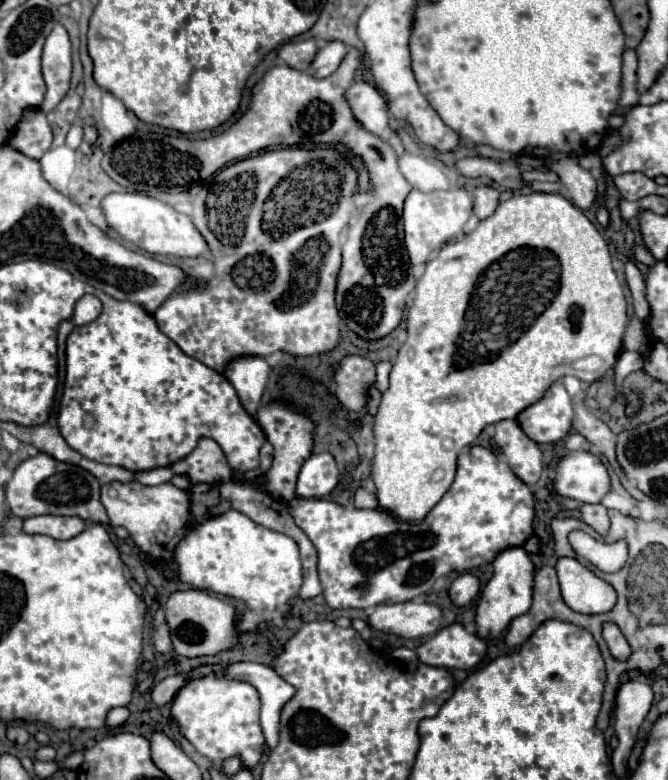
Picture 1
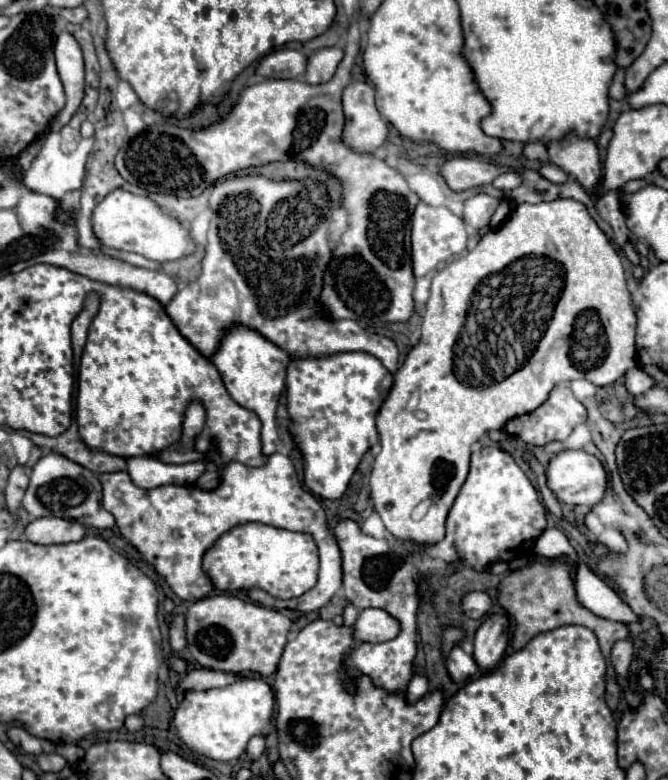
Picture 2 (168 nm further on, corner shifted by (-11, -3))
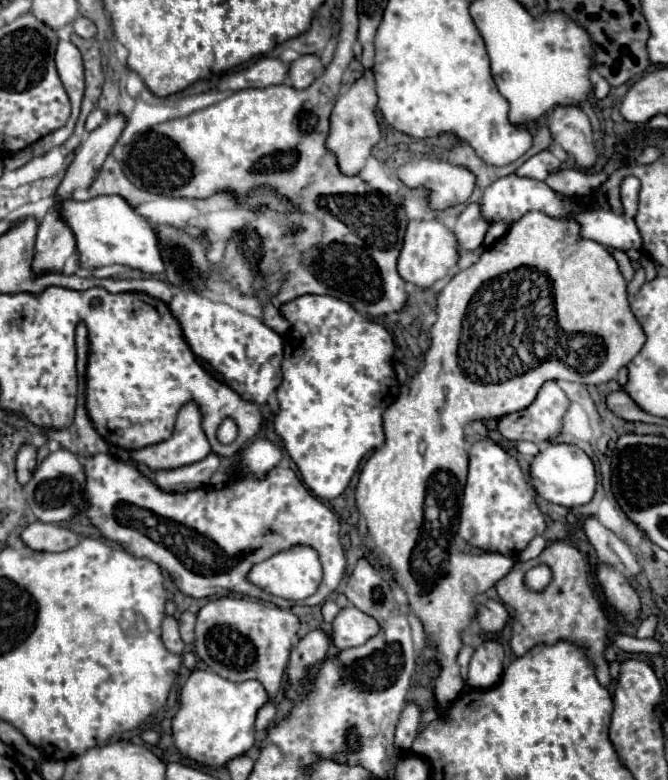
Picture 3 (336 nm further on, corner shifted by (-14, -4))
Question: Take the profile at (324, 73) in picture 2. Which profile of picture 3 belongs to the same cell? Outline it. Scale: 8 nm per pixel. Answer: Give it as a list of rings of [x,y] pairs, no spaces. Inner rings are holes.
[[[303,55],[297,61],[291,63],[291,85],[295,89],[305,89],[309,87],[321,73],[325,71],[323,63],[319,61],[317,55]]]

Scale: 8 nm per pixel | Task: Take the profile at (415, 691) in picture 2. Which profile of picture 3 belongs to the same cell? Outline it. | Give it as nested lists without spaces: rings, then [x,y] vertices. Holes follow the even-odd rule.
[[[407,701],[397,723],[397,731],[395,731],[395,747],[399,751],[409,751],[419,729],[419,717],[421,717],[419,705],[415,701]]]

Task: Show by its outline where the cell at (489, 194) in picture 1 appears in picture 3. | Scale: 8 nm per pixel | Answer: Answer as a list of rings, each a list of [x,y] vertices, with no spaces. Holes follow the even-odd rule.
[[[469,203],[465,211],[459,215],[453,233],[457,235],[461,249],[477,249],[483,245],[487,227],[489,227],[489,221],[481,215],[481,205]]]

